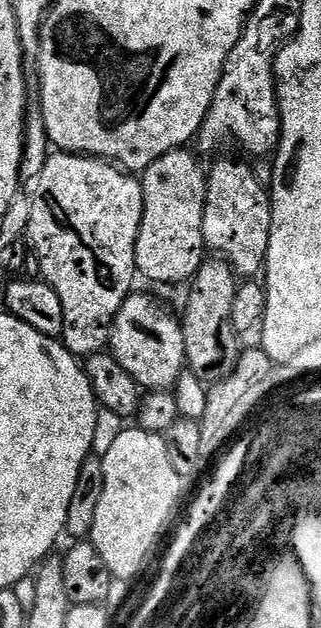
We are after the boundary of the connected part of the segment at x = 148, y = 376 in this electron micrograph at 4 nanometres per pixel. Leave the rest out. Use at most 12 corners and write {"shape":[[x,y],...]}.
{"shape":[[132,291],[109,351],[139,388],[174,390],[185,335],[155,297]]}

